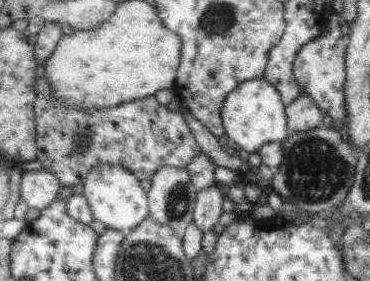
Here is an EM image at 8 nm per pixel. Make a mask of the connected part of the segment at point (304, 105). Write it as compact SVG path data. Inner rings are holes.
M301 94L285 106L285 114L291 133L323 127L322 121L327 121L326 115L308 94Z

